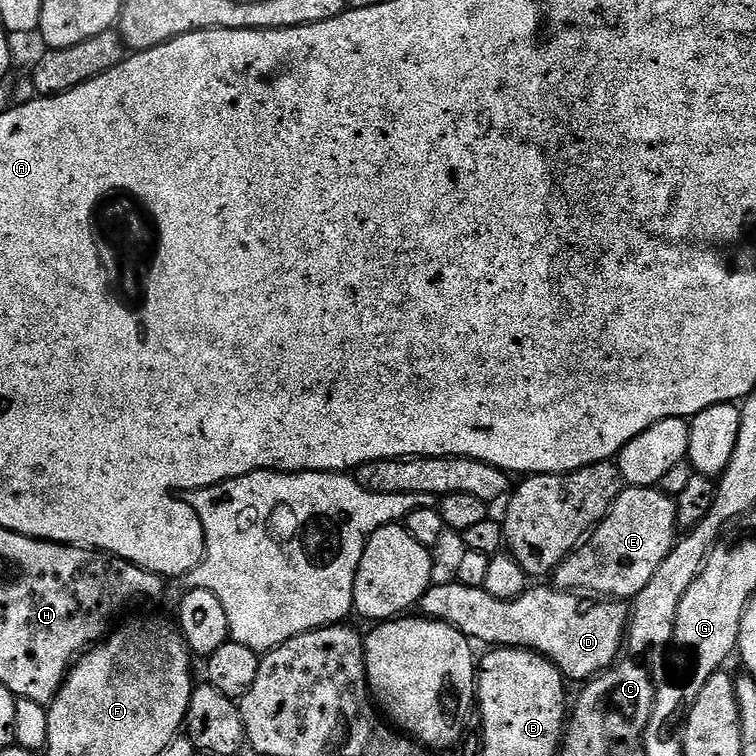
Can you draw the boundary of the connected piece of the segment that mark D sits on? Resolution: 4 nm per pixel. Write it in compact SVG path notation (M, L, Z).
M436 582L428 589L427 594L420 599L418 612L419 615L427 619L453 624L469 640L473 642L481 640L482 643L488 644L484 646L526 648L530 652L539 652L569 681L587 682L616 663L624 647L630 608L627 603L617 602L612 598L604 598L596 602L600 604L596 604L584 612L584 604L580 600L583 599L578 598L577 593L565 592L563 588L555 586L549 586L549 588L529 586L515 600L503 600L502 598L494 598L485 588L462 586L455 582L449 582L449 584Z

